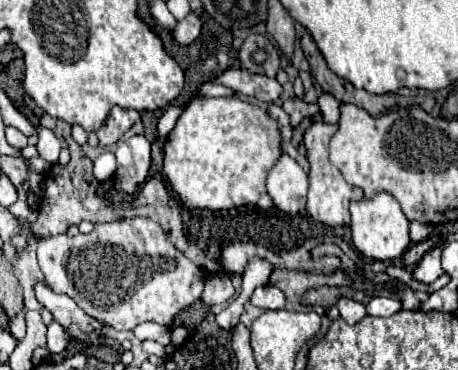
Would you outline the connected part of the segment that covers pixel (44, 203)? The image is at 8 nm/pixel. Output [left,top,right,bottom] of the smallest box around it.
[32,136,118,240]

